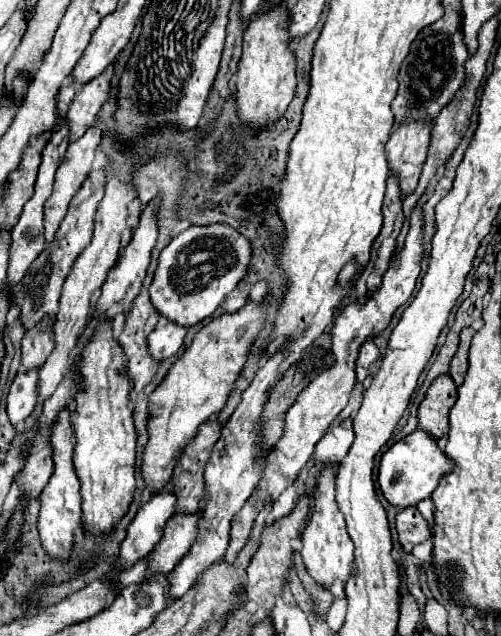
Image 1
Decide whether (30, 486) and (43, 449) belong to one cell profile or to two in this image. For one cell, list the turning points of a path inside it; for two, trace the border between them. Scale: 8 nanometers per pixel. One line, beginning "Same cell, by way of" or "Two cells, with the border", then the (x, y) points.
Same cell, by way of (29, 480)

